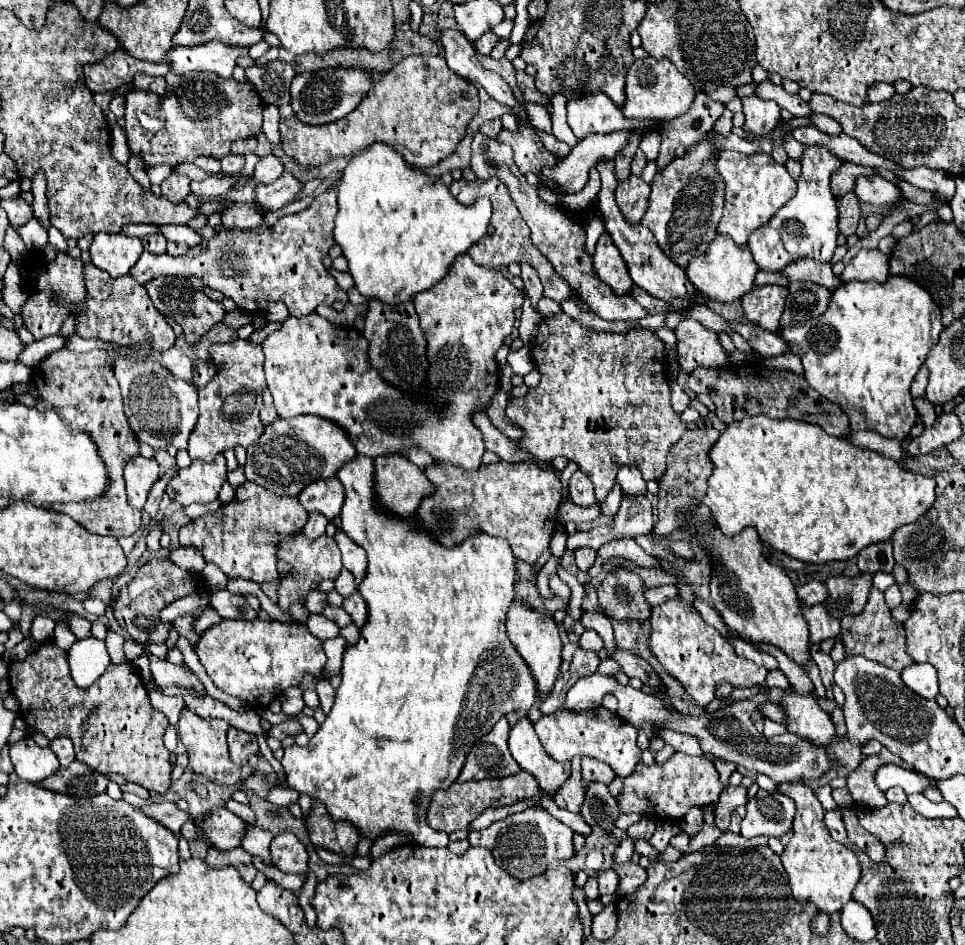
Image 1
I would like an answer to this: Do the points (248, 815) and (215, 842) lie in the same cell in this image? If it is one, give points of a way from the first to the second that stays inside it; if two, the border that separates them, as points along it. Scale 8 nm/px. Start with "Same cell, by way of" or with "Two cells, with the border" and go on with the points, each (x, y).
Two cells, with the border (224, 804), (226, 808), (229, 809), (229, 811), (231, 811), (231, 813), (234, 813), (237, 817), (240, 817), (240, 820), (243, 820), (248, 826)

